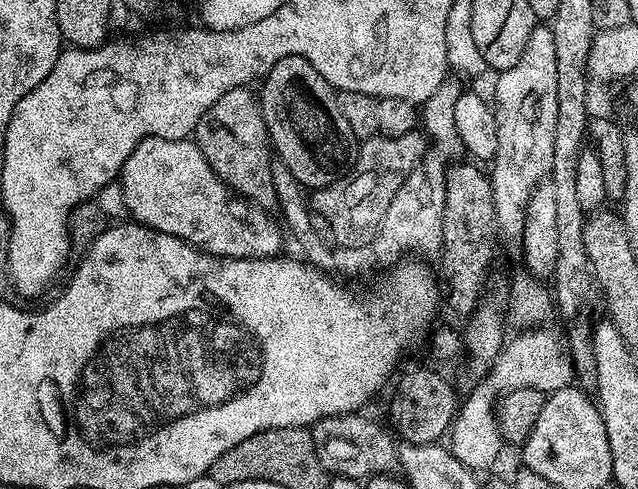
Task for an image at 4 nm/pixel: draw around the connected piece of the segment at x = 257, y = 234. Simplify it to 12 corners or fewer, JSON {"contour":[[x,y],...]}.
{"contour":[[143,138],[127,217],[219,258],[274,258],[282,230],[195,141]]}

